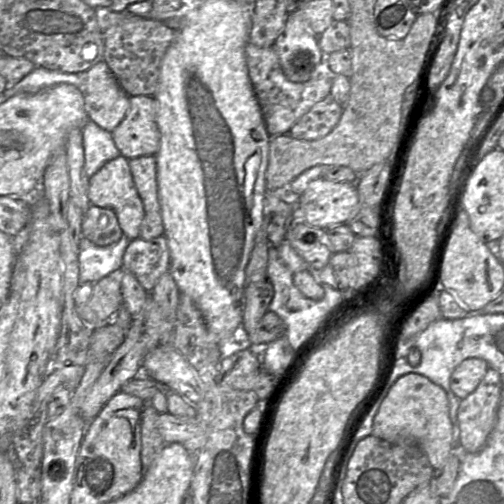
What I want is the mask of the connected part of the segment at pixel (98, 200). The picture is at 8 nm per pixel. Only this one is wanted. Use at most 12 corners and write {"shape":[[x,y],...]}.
{"shape":[[120,154],[88,179],[91,204],[139,237],[144,208]]}

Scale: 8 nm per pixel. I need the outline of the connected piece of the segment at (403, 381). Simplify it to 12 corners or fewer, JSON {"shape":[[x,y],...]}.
{"shape":[[421,374],[392,385],[372,435],[418,443],[434,470],[453,453],[445,390]]}

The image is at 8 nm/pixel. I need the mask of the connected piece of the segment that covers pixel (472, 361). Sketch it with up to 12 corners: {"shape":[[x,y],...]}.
{"shape":[[467,358],[453,371],[450,387],[464,399],[485,376],[489,364]]}

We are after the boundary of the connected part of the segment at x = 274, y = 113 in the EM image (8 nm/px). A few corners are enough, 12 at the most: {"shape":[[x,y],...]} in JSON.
{"shape":[[245,47],[267,132],[289,134],[332,75],[290,81],[274,47]]}

